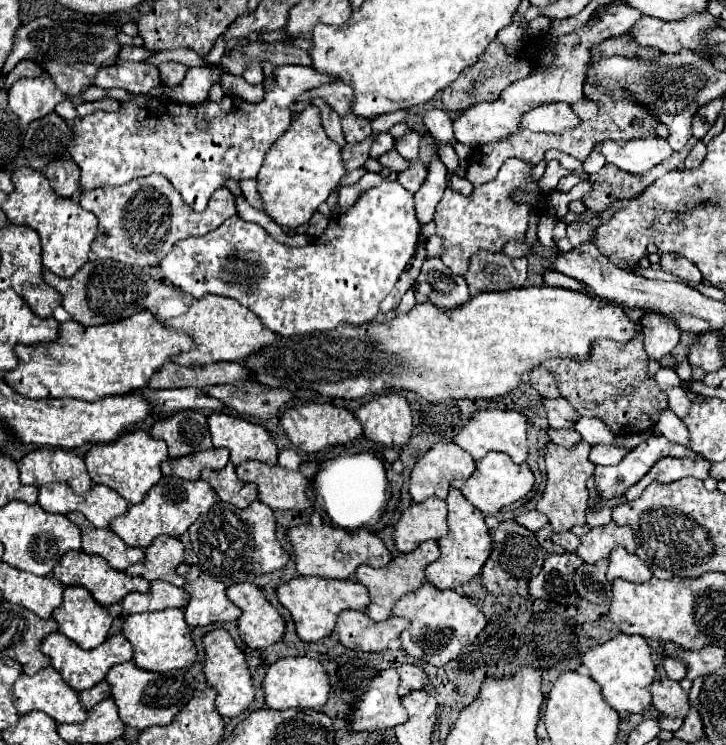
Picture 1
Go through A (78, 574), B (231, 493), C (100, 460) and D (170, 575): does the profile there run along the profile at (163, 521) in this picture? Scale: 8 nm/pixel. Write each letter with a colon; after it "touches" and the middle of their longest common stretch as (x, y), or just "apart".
A: apart
B: touches (210, 486)
C: touches (147, 493)
D: touches (158, 536)

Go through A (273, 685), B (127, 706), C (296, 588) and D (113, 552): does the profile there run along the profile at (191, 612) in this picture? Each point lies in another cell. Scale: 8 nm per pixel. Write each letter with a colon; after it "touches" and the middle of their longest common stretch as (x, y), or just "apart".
A: apart
B: apart
C: apart
D: apart

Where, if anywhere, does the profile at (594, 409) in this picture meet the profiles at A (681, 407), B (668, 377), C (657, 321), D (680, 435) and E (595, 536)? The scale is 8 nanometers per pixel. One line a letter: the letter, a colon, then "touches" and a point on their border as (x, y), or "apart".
A: touches (667, 399)
B: touches (659, 385)
C: touches (643, 343)
D: touches (659, 415)
E: apart

